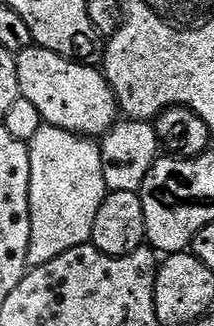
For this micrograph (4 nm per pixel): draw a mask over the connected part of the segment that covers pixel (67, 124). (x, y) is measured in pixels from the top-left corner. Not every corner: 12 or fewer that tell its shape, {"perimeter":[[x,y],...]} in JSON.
{"perimeter":[[17,54],[21,96],[45,124],[98,139],[119,120],[101,68]]}

